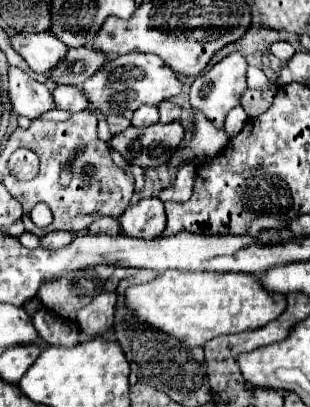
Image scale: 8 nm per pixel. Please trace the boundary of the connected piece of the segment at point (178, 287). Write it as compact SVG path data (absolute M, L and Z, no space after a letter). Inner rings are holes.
M164 270L148 284L130 286L124 294L126 308L144 324L188 346L204 346L222 334L256 330L276 320L284 308L284 296L266 294L252 274L216 274Z

